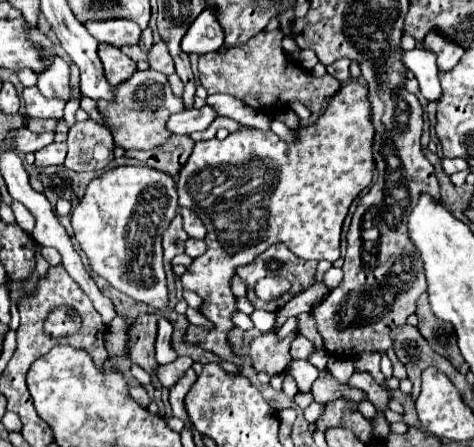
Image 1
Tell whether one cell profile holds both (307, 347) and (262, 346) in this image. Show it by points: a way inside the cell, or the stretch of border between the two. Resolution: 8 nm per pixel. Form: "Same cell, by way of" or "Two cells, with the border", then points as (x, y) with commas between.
Two cells, with the border (293, 359), (289, 351), (291, 350), (291, 341), (295, 339), (295, 335), (297, 335), (297, 333)

